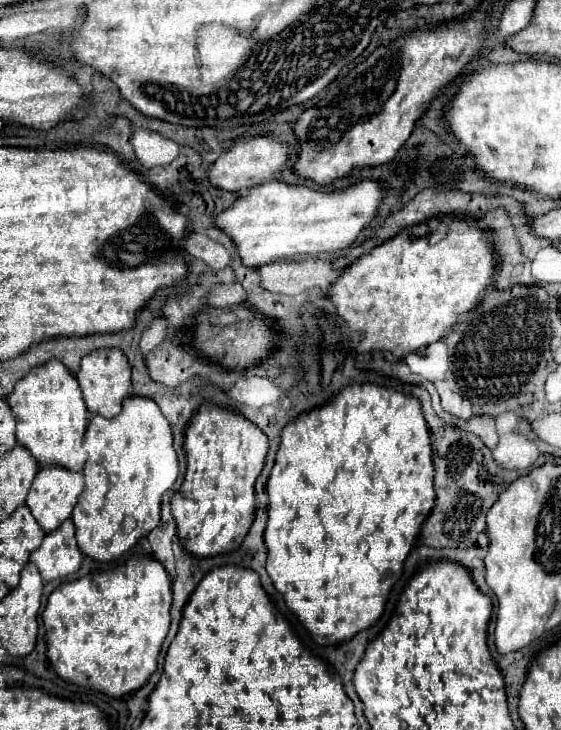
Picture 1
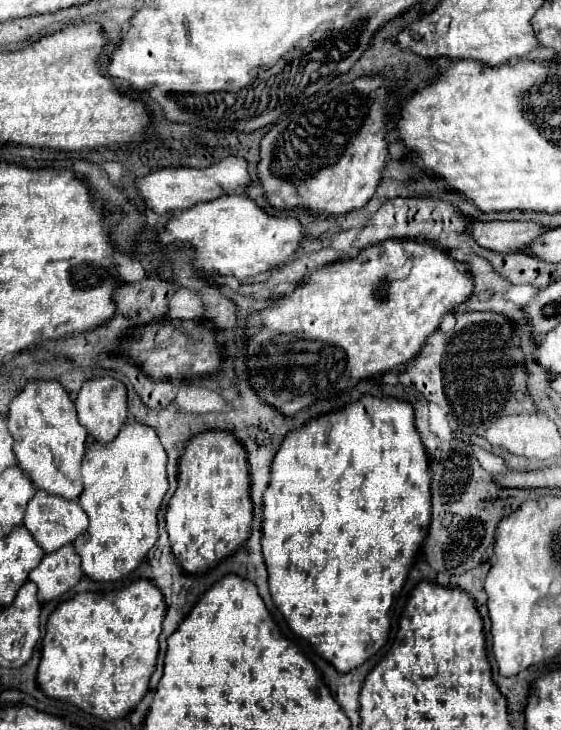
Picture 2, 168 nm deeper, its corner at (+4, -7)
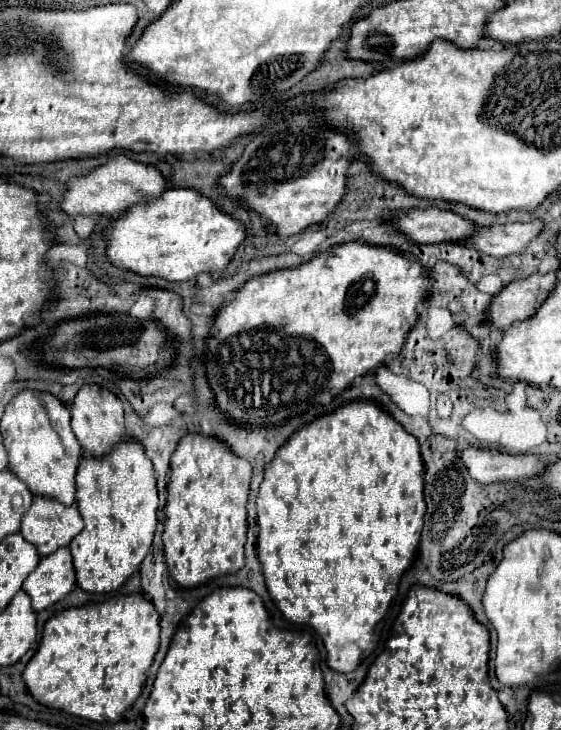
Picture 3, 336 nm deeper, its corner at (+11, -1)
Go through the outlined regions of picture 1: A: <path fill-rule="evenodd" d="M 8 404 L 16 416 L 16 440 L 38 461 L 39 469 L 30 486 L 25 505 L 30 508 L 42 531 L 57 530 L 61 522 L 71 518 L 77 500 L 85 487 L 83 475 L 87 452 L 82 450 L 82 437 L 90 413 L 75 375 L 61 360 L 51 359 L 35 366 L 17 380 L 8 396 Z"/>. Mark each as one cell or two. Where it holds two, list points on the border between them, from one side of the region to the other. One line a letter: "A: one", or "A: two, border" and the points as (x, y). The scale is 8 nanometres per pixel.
A: two, border (39, 467), (57, 464), (80, 471)

